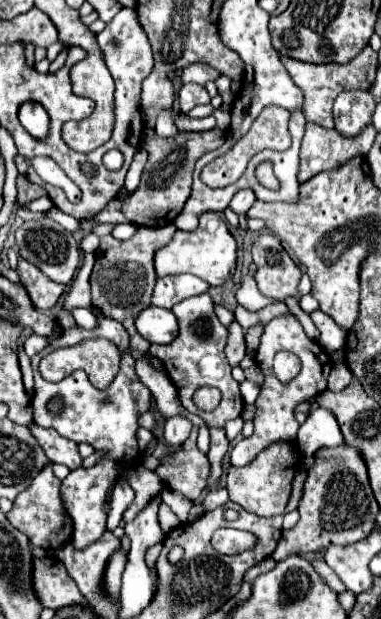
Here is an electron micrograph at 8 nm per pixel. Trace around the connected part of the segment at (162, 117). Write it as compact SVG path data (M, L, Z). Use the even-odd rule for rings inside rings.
M165 108L165 110L161 110L161 114L159 114L159 118L157 118L155 132L157 132L159 136L165 136L165 138L177 134L177 126L175 126L175 118L177 118L177 116L181 116L181 112L175 110L175 108Z

